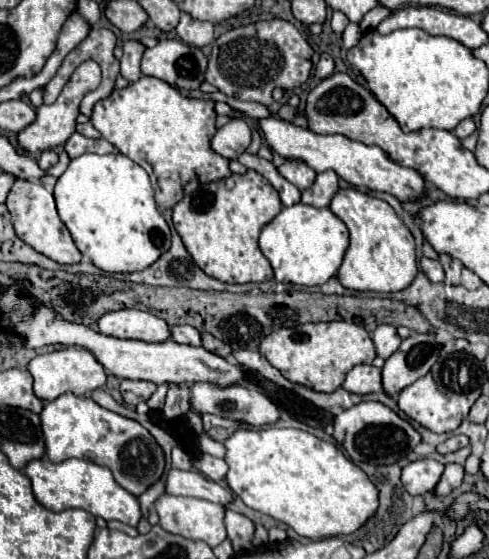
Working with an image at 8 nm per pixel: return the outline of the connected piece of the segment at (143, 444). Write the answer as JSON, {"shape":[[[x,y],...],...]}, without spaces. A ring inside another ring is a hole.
{"shape":[[[69,392],[53,402],[45,402],[41,412],[41,428],[45,436],[45,454],[51,462],[83,458],[107,466],[117,484],[121,484],[133,496],[141,496],[165,474],[165,454],[153,434],[137,420],[105,410],[91,398],[71,396]]]}

